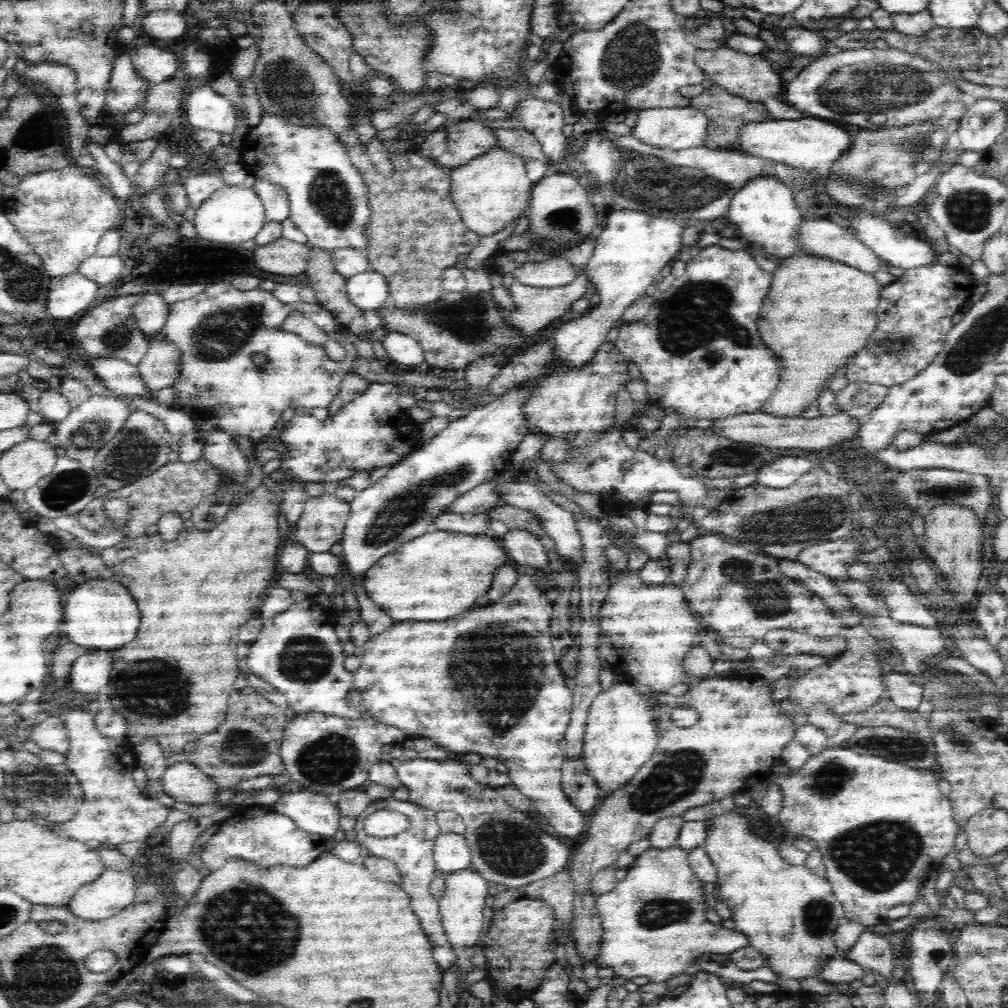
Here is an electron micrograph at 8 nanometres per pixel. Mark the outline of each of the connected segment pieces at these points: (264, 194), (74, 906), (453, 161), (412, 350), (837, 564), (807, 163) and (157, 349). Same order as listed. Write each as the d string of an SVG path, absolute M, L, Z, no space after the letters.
M258 177L255 179L254 190L258 193L260 200L264 203L267 220L284 222L290 219L290 197L284 186L274 181Z
M106 868L105 872L91 884L86 884L80 888L74 896L65 904L68 912L73 916L74 920L83 920L84 922L100 922L100 920L108 920L112 916L118 916L120 912L129 904L132 904L135 897L136 886L138 883L134 881L134 868L132 873L118 873Z
M474 119L462 120L446 128L447 145L437 163L450 170L466 164L498 145L494 130Z
M389 331L382 338L382 345L388 352L388 361L415 367L424 362L424 352L420 344L409 334Z
M847 540L820 541L818 544L803 548L796 561L800 561L814 572L826 574L830 578L849 579L845 568L861 553L861 545L848 543Z
M805 116L802 120L752 122L742 128L741 144L737 150L744 154L780 162L804 170L826 173L832 164L840 162L853 146L853 138L844 128L832 126L832 122Z
M154 340L138 366L139 373L151 390L160 390L174 385L180 376L183 352L172 342Z

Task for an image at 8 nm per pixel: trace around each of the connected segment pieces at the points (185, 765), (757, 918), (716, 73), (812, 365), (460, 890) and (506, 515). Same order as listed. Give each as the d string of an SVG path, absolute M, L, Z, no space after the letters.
M176 762L164 772L162 785L176 802L210 804L220 794L220 785L190 762Z
M735 812L708 824L711 830L705 848L716 870L717 898L730 909L733 930L740 931L747 938L748 947L762 955L764 967L774 972L777 983L782 987L781 993L788 992L789 987L796 987L804 980L818 980L827 961L839 957L834 932L840 919L844 918L841 902L834 897L828 880L816 876L804 865L792 866L782 861L778 847L754 836L748 830L748 821Z
M722 46L717 49L712 48L712 50L698 49L695 52L694 60L696 65L704 71L707 79L714 80L729 93L744 100L763 103L770 98L778 99L778 96L784 93L786 83L780 77L780 73L759 56L748 56L740 51Z
M797 249L782 262L778 260L776 270L771 274L768 296L759 312L758 326L766 344L772 350L780 352L784 360L785 374L776 394L773 395L774 398L767 403L766 414L776 417L800 416L806 405L818 400L819 388L833 381L834 374L846 366L846 362L855 356L856 352L864 348L868 336L876 329L876 314L882 289L883 286L873 275L850 268L840 260L830 260L818 253L810 253L806 249Z
M472 867L445 876L444 879L446 890L439 902L441 923L460 968L466 970L470 968L470 958L473 957L476 940L482 930L484 907L491 885Z
M499 503L488 512L489 520L501 520L510 529L525 530L541 539L545 535L540 517L528 509Z

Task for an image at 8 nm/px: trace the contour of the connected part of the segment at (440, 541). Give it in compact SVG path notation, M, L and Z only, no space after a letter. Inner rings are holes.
M426 532L418 538L401 544L392 554L384 556L374 568L368 572L364 590L368 596L378 602L394 620L448 620L462 612L466 612L474 600L486 596L490 590L498 568L511 564L511 558L501 542L492 535L464 534L464 532Z

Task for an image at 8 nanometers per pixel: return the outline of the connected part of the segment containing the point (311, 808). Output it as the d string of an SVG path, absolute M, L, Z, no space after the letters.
M289 787L273 808L274 810L272 811L288 816L303 832L308 832L324 839L335 836L340 830L342 815L338 805L335 799L331 800L326 796Z

